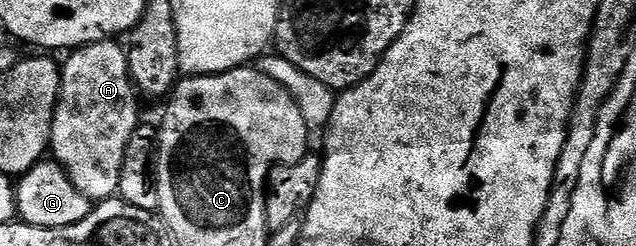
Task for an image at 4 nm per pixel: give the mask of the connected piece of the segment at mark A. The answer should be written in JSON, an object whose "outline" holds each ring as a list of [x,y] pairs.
{"outline":[[[116,39],[88,44],[70,51],[61,64],[61,93],[53,110],[53,138],[51,156],[65,167],[71,182],[90,202],[100,202],[118,195],[119,174],[123,170],[123,154],[127,154],[127,142],[139,123],[137,100],[139,93],[129,72],[129,54],[124,43]]]}

